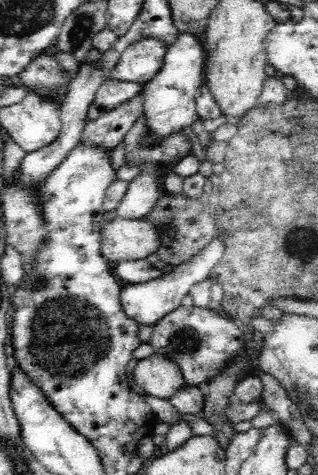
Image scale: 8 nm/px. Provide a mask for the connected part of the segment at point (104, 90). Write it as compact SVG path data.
M107 78L96 91L94 100L88 107L86 120L96 120L102 113L120 106L138 94L142 94L143 86L144 83Z

